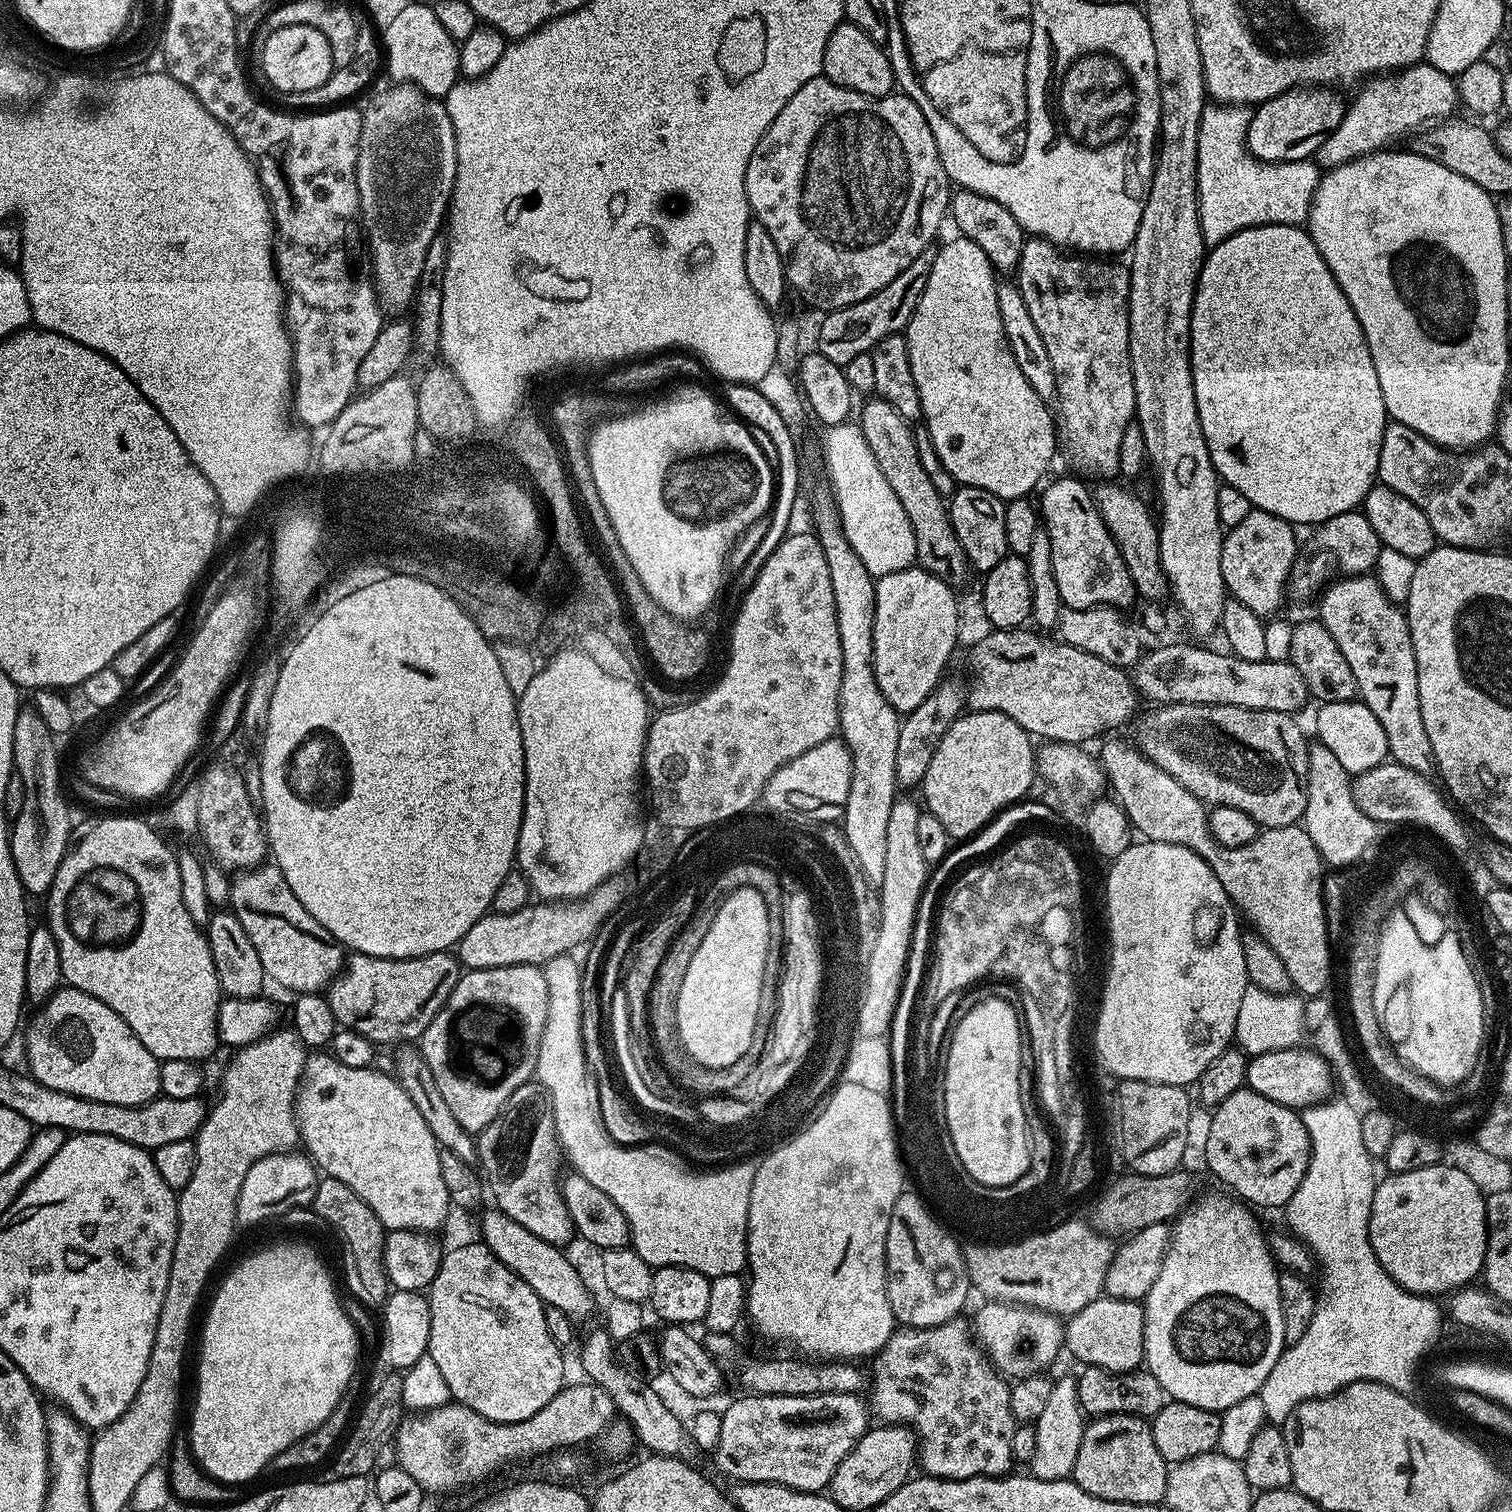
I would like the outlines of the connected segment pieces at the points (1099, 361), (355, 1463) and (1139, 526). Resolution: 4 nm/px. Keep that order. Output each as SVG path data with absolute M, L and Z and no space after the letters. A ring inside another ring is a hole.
M1043 238L1025 239L1022 258L1018 265L1020 280L1018 287L1022 298L1026 298L1026 307L1030 309L1030 318L1034 318L1034 326L1038 326L1038 334L1042 334L1042 342L1046 342L1046 350L1050 353L1050 362L1054 362L1054 374L1058 382L1058 424L1062 429L1062 436L1068 439L1068 444L1093 468L1096 472L1101 472L1101 477L1112 478L1119 473L1118 450L1122 447L1122 434L1126 434L1126 426L1133 423L1136 415L1136 395L1134 394L1134 374L1132 373L1132 363L1130 362L1130 326L1128 325L1128 295L1132 278L1127 267L1115 264L1112 258L1085 258L1080 254L1069 254L1061 250L1057 245Z
M396 1372L387 1373L378 1386L369 1394L362 1410L357 1411L354 1425L349 1434L341 1443L335 1458L333 1472L338 1478L342 1477L369 1477L379 1465L379 1458L393 1438L399 1432L404 1418L404 1399L402 1398L403 1377ZM356 1424L356 1426L355 1426ZM378 1462L378 1463L377 1463Z
M1100 482L1094 488L1096 509L1100 511L1102 522L1108 533L1114 538L1122 558L1126 562L1126 570L1134 582L1137 593L1145 601L1163 601L1169 591L1168 577L1164 575L1160 565L1160 529L1157 521L1148 513L1148 508L1128 488L1116 482Z

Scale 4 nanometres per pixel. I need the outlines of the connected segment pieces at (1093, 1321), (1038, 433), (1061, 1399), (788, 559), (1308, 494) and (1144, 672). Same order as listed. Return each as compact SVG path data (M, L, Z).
M1101 1294L1101 1296L1099 1296L1094 1302L1090 1302L1090 1306L1086 1306L1082 1310L1078 1310L1067 1321L1064 1329L1064 1343L1067 1351L1072 1351L1073 1354L1081 1360L1081 1365L1091 1366L1094 1368L1105 1368L1107 1372L1130 1372L1139 1369L1144 1358L1144 1305L1143 1303L1134 1300L1122 1300L1119 1296Z
M957 235L955 239L949 244L940 244L937 247L937 258L934 259L933 269L930 270L925 290L922 291L917 308L914 310L906 329L910 370L914 374L914 382L918 386L920 414L923 424L928 427L928 433L934 442L934 450L938 454L942 466L946 466L949 474L956 479L957 485L965 488L981 488L1005 502L1018 500L1032 494L1028 492L1034 491L1033 493L1035 493L1038 485L1045 479L1043 476L1047 474L1048 467L1051 466L1052 459L1056 456L1058 428L1054 423L1053 413L1052 416L1048 413L1051 412L1049 405L1044 404L1042 398L1038 398L1038 394L1034 394L1034 386L1030 386L1030 382L1022 375L1022 369L1018 367L1018 362L1014 362L1010 342L1006 342L1006 334L1002 330L1002 314L998 314L998 294L996 293L998 276L992 267L990 258L986 258L986 254L982 254L982 246L970 242L965 236Z
M1076 1376L1056 1378L1050 1392L1050 1402L1034 1421L1035 1448L1034 1458L1028 1465L1031 1475L1040 1481L1058 1481L1071 1477L1074 1462L1077 1461L1081 1436L1085 1430L1084 1413L1078 1402Z
M811 531L796 532L785 535L784 541L766 558L758 578L747 589L744 601L740 604L740 613L732 624L732 653L728 656L728 665L720 676L720 681L705 696L697 698L693 704L683 702L676 707L661 711L651 717L648 734L644 738L644 763L642 776L646 788L652 791L652 808L655 819L660 824L671 824L676 830L693 830L695 826L719 820L720 816L728 816L728 812L736 812L736 808L744 808L752 796L756 796L756 788L765 784L783 764L788 764L798 754L806 754L814 746L833 739L840 726L840 687L842 686L842 638L838 634L838 614L834 606L834 586L830 586L830 570L826 567L826 554L822 554L822 546Z
M1263 224L1238 230L1221 244L1211 245L1196 283L1192 307L1192 381L1202 434L1206 438L1217 477L1223 483L1234 486L1234 490L1246 494L1253 508L1274 514L1293 526L1319 526L1338 514L1359 509L1368 491L1377 483L1382 438L1390 423L1382 398L1382 386L1378 386L1378 370L1374 370L1374 358L1370 358L1370 346L1366 346L1362 326L1346 294L1342 294L1342 286L1338 286L1330 266L1326 266L1322 254L1318 252L1307 227L1299 224Z
M1164 644L1153 652L1145 651L1134 665L1134 683L1141 697L1153 700L1153 705L1166 704L1221 704L1238 706L1254 710L1274 710L1296 714L1296 711L1310 700L1306 679L1287 659L1272 660L1265 658L1258 662L1246 662L1227 651L1211 652L1208 648L1199 648L1196 644Z

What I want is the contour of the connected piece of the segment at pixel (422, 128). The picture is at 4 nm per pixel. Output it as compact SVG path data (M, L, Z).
M397 83L396 88L388 88L376 101L372 104L369 112L363 113L364 121L362 122L362 138L360 139L360 153L358 154L358 166L356 172L360 176L361 196L364 197L364 213L360 215L362 225L367 230L372 229L372 241L375 245L376 258L373 262L379 268L380 292L383 292L385 300L392 301L394 305L400 303L401 300L407 300L413 303L416 287L420 285L420 275L426 266L426 254L430 250L430 246L434 242L434 238L441 235L442 225L445 223L448 215L448 209L452 203L452 191L454 190L454 182L456 181L456 131L450 122L450 114L448 113L448 105L443 99L435 96L428 96L420 88L416 88L413 84Z

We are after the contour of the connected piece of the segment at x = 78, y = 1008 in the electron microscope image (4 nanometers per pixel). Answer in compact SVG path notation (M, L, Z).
M61 986L39 1012L28 1028L27 1071L42 1086L131 1108L161 1095L161 1061L138 1042L134 1030L106 1002L98 1002L77 988Z

